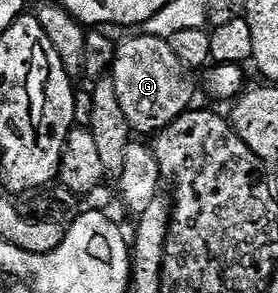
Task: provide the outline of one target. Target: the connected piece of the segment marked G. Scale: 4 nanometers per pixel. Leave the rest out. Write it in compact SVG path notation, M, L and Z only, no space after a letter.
M134 34L131 40L121 41L117 45L112 79L116 86L116 98L120 98L120 106L124 109L124 118L128 118L130 127L135 133L157 134L193 105L190 103L194 100L194 84L190 81L190 76L191 73L182 65L180 58L172 54L169 39Z

